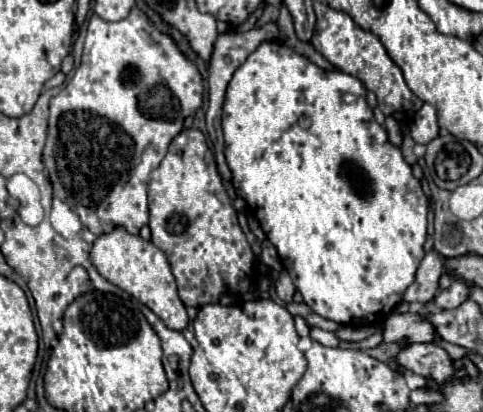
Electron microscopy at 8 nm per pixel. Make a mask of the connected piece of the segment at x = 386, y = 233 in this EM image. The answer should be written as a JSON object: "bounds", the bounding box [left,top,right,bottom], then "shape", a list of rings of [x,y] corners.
{"bounds":[223,41,427,325],"shape":[[[263,41],[247,61],[235,71],[227,85],[223,103],[223,135],[225,135],[225,159],[233,173],[233,187],[237,197],[245,199],[261,223],[267,239],[275,245],[285,271],[301,291],[303,301],[321,317],[333,319],[339,325],[377,325],[383,323],[395,305],[401,301],[405,289],[413,283],[415,271],[425,257],[423,243],[427,237],[427,197],[421,183],[413,177],[411,167],[401,155],[399,147],[393,147],[385,135],[385,129],[375,121],[371,107],[365,101],[367,89],[363,83],[341,71],[323,71],[307,57],[295,53],[291,47],[279,41]]]}

